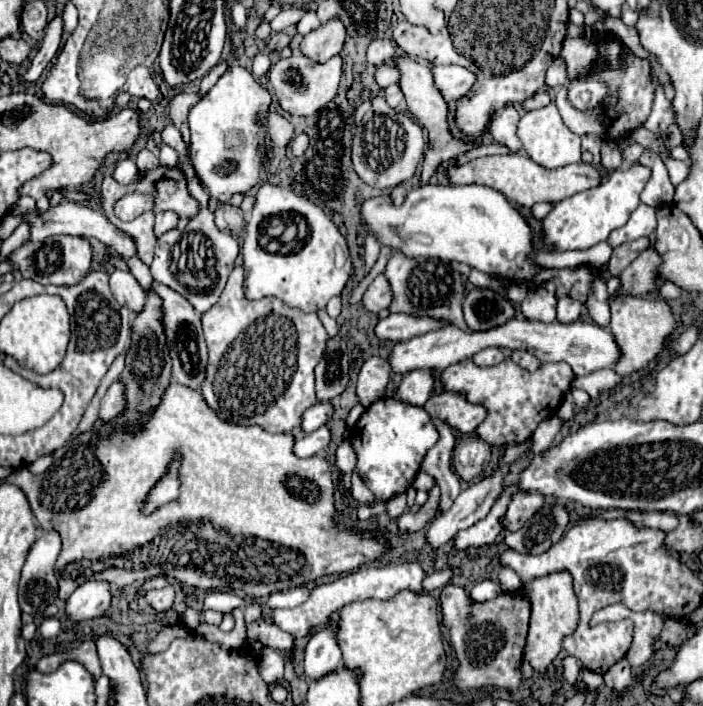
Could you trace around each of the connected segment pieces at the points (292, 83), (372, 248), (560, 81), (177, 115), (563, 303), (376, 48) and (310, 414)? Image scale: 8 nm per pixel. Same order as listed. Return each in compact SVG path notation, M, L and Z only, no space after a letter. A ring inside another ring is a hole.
M293 54L291 58L277 60L269 68L269 82L279 100L279 106L291 116L311 116L319 108L329 104L337 94L339 78L341 78L341 56L333 56L325 64L315 64L313 60L301 54Z
M367 236L367 240L365 240L365 276L375 266L377 256L379 256L379 248L381 248L379 242L373 236Z
M555 58L551 68L547 70L547 78L545 78L545 84L549 88L557 88L557 86L563 86L567 84L567 70L565 70L565 62L561 58Z
M181 92L177 94L171 104L169 104L169 116L171 122L181 130L185 144L189 144L189 126L187 126L187 116L189 110L199 102L199 94L197 92Z
M561 296L559 304L557 304L557 320L559 322L575 322L579 320L583 310L583 304L571 296Z
M373 40L367 48L367 62L369 64L381 64L389 62L395 56L395 44L391 40Z
M317 402L315 406L311 406L309 410L303 412L301 416L301 430L303 432L315 432L317 428L321 428L323 424L329 422L333 414L333 406L329 402Z

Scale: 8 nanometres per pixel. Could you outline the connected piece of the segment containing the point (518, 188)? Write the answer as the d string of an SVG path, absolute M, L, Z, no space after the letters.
M505 154L505 156L485 156L477 158L473 162L467 162L465 166L453 166L447 172L449 180L453 184L481 184L489 186L497 192L501 192L509 202L519 204L523 208L531 208L537 202L561 202L563 198L569 198L581 190L595 188L601 184L601 172L599 168L591 164L569 164L557 170L547 170L533 162L529 156L521 154Z

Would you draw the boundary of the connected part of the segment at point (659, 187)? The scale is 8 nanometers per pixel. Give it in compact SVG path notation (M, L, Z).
M645 150L641 154L639 162L641 162L641 166L647 166L651 170L651 178L647 180L645 190L641 192L641 202L647 206L653 206L653 208L659 208L663 204L671 204L675 188L669 182L669 174L667 174L667 168L661 162L661 158L655 152Z

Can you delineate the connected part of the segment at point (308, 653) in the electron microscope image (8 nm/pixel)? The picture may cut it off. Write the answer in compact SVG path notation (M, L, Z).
M329 624L323 630L311 634L305 648L305 676L307 680L323 678L339 668L341 650L333 638L337 634L337 624Z

